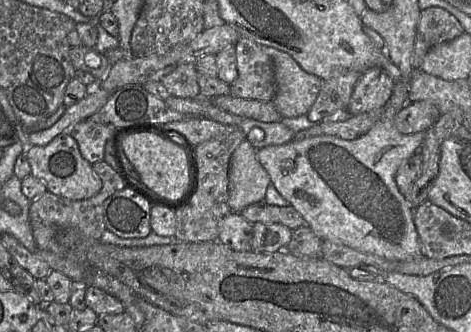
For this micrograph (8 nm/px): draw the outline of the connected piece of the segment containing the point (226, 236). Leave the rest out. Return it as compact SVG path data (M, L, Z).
M230 213L223 221L218 241L236 251L251 251L253 224L240 213Z

